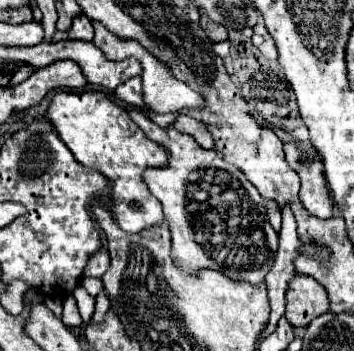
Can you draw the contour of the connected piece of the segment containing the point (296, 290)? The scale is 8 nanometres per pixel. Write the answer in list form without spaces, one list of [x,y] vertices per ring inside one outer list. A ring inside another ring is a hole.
[[[304,275],[292,279],[286,301],[286,317],[294,327],[308,327],[310,321],[324,315],[330,305],[326,289],[318,281],[312,281],[312,277]]]

